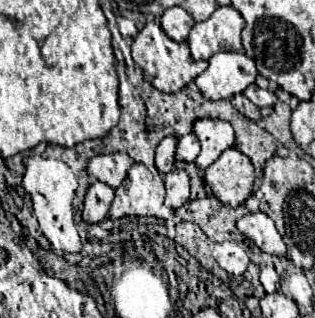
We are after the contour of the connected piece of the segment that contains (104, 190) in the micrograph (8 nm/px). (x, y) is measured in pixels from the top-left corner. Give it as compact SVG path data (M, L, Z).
M92 183L88 193L86 193L86 199L84 199L84 211L82 211L82 219L86 223L100 223L108 217L108 209L112 205L112 199L114 199L114 189L108 187L106 183Z

